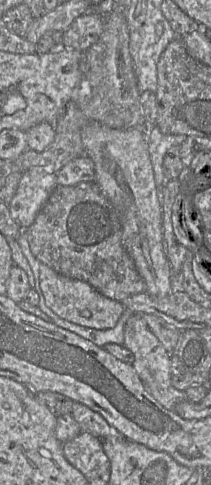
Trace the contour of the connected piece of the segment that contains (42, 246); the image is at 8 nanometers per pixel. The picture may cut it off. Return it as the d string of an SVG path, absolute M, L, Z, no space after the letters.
M95 182L57 185L27 229L33 255L56 272L91 285L107 298L123 301L146 291L133 259L122 245L119 213Z

